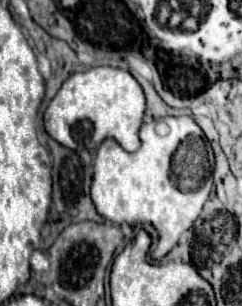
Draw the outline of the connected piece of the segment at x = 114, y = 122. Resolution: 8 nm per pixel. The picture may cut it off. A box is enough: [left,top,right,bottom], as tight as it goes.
[45,67,145,151]

